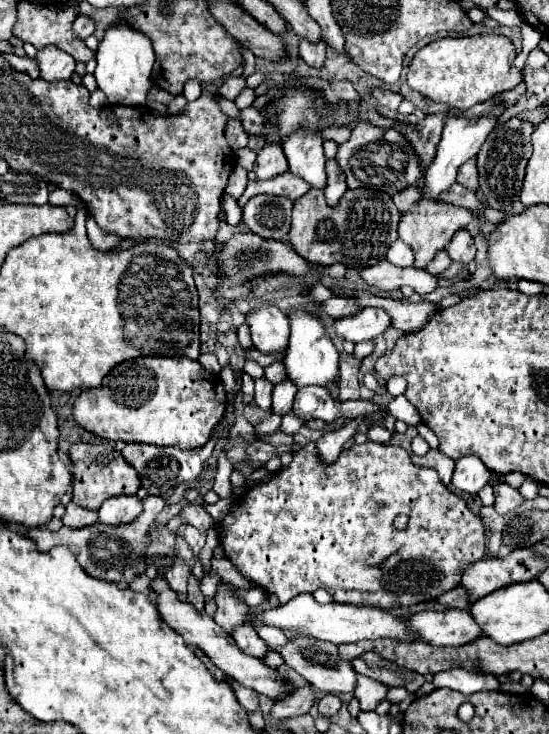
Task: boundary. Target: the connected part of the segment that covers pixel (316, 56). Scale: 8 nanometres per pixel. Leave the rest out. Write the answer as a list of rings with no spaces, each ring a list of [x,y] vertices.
[[[301,41],[299,45],[299,57],[309,65],[309,67],[317,67],[321,69],[325,65],[325,51],[327,51],[327,43],[309,43],[309,41]]]

